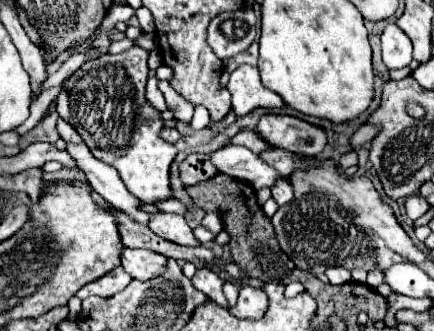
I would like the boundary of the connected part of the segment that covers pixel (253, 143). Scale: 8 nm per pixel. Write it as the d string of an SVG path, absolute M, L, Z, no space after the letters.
M241 130L239 134L235 134L231 138L231 144L241 144L245 148L249 148L255 154L261 154L263 150L273 150L273 146L269 146L263 138L259 138L259 134L255 130Z

